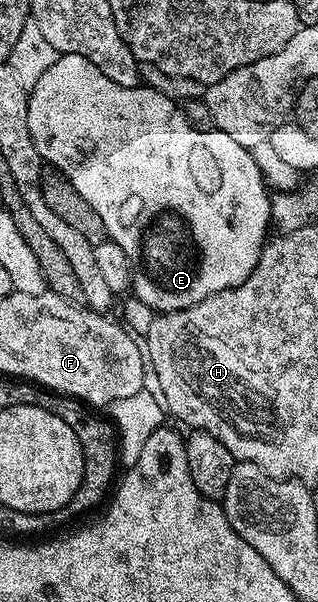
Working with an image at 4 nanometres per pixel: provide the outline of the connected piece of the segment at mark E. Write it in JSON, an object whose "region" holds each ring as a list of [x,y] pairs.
{"region":[[[75,53],[59,55],[56,63],[52,63],[52,67],[48,67],[44,75],[40,75],[40,83],[36,83],[36,87],[29,90],[28,131],[32,131],[32,143],[36,143],[36,151],[43,162],[49,168],[57,169],[59,173],[64,174],[68,183],[72,183],[72,187],[76,187],[76,191],[80,191],[80,196],[90,204],[92,211],[100,215],[107,238],[114,241],[130,260],[132,293],[138,296],[140,304],[154,309],[155,314],[171,313],[192,307],[208,299],[208,295],[216,295],[220,291],[228,291],[244,283],[244,279],[252,275],[272,229],[270,223],[272,193],[266,188],[266,181],[260,175],[260,167],[256,167],[250,150],[236,143],[232,135],[224,135],[224,131],[213,127],[209,129],[192,127],[188,123],[183,106],[177,101],[168,99],[168,95],[155,89],[147,89],[141,83],[136,87],[120,87],[120,83],[112,83],[112,79],[108,79],[108,75],[104,75],[104,71],[96,67],[96,63],[88,63],[84,55]]]}

